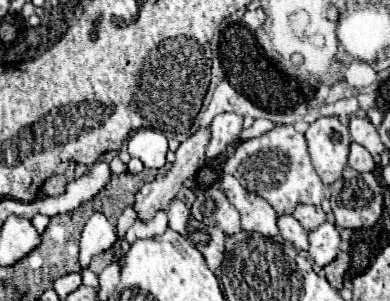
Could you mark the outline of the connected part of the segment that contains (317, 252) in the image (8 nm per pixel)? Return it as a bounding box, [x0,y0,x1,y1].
[308,221,340,267]

